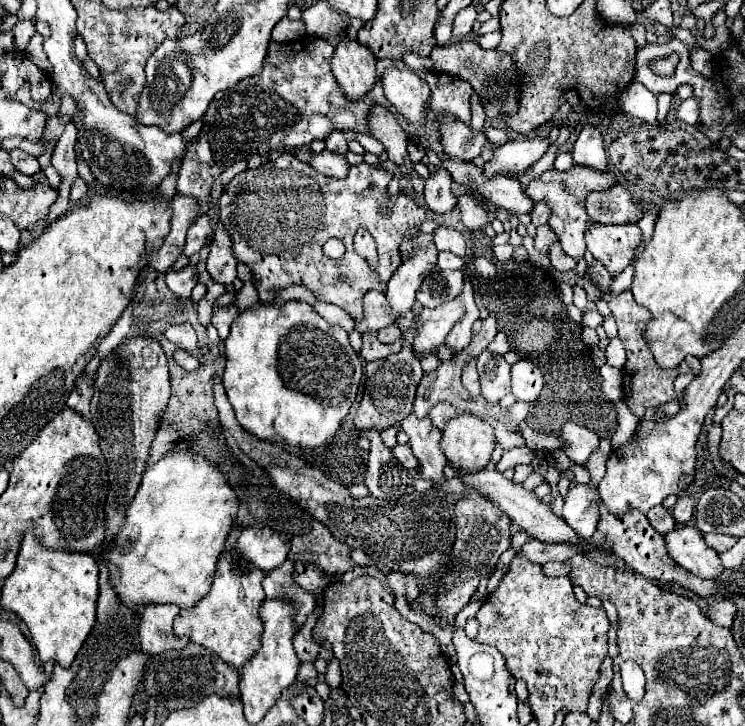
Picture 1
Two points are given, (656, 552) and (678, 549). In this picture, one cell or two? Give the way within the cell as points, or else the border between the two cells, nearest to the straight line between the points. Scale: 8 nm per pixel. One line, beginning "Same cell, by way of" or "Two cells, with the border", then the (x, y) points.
Two cells, with the border (664, 536), (669, 557), (672, 557), (673, 561), (677, 562), (677, 565), (682, 566), (689, 573), (705, 579)

